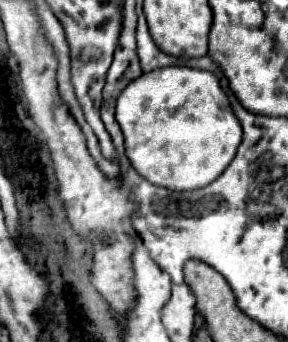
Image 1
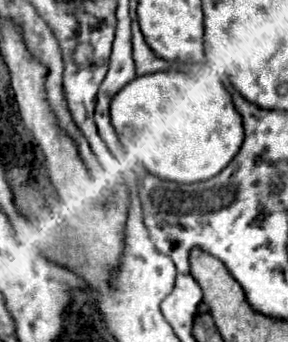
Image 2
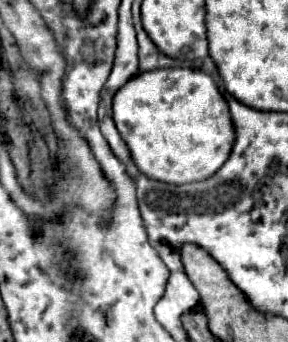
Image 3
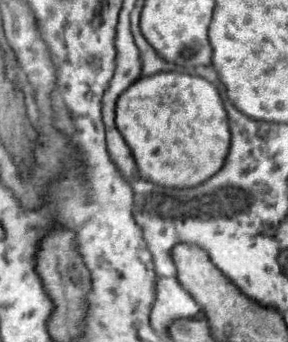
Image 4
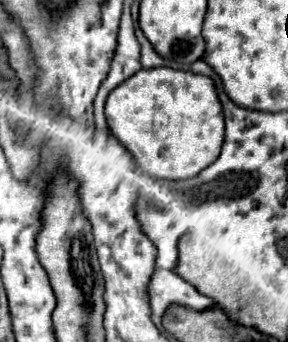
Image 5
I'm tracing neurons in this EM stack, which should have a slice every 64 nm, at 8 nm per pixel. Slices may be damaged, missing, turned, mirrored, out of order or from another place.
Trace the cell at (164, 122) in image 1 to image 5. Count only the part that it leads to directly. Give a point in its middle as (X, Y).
(171, 120)

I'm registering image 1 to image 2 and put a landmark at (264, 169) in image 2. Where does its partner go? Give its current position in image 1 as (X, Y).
(259, 173)

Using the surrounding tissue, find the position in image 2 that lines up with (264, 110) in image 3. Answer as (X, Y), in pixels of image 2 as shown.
(269, 106)

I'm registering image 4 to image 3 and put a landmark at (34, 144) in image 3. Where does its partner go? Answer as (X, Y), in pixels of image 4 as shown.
(31, 144)

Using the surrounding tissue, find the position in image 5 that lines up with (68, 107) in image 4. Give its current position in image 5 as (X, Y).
(61, 101)

